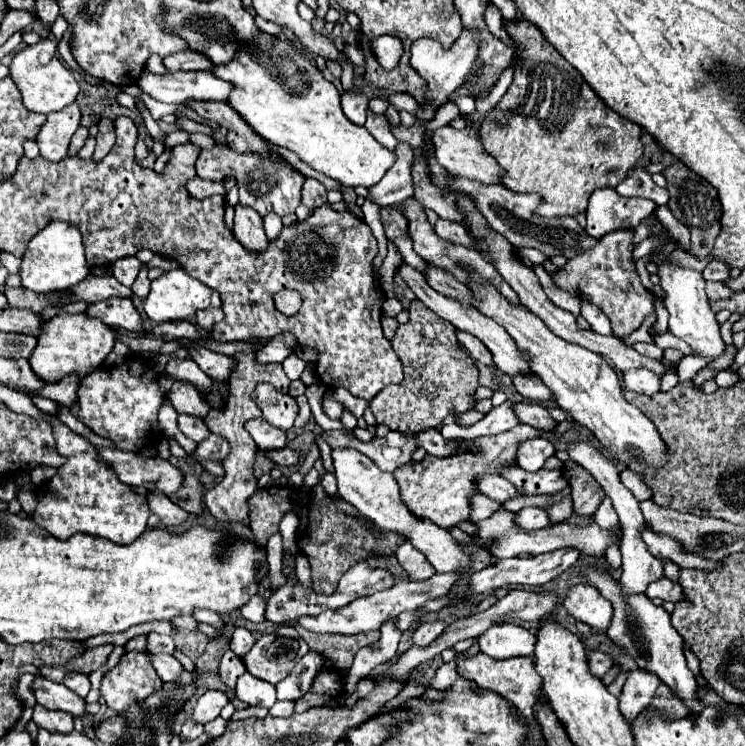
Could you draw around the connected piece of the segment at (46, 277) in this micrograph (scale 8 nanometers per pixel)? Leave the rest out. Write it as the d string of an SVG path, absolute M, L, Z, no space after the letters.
M59 220L51 222L49 226L45 226L39 234L35 234L29 240L27 250L21 258L21 268L19 268L23 286L33 292L41 292L41 294L67 290L69 286L75 286L77 282L85 280L87 274L89 274L89 268L85 262L85 250L83 250L79 230Z

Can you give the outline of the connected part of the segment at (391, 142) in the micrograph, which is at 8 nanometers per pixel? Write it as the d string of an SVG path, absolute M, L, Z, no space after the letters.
M367 110L367 120L364 125L369 133L389 150L395 150L398 141L391 132L391 125L385 115L374 114Z

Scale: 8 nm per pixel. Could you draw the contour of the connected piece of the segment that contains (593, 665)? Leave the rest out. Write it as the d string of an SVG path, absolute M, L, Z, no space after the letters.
M597 650L589 652L589 668L591 668L591 674L595 674L595 676L601 678L611 668L611 664L613 664L613 656L611 654L597 652Z

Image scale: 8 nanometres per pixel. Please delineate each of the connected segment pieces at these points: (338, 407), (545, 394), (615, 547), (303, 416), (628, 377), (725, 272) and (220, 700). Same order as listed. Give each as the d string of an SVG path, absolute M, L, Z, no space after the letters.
M327 391L323 396L323 410L330 418L340 420L344 407L339 401L334 399L330 392Z
M515 376L513 384L515 384L517 392L521 396L525 396L527 400L531 400L531 402L543 402L543 400L553 398L549 388L537 376Z
M613 542L613 544L607 548L605 556L607 556L609 566L613 566L613 568L619 568L619 566L621 566L621 552L619 552L619 544L617 544L617 542Z
M297 396L297 404L299 404L299 416L295 420L295 426L303 428L309 422L309 418L311 418L311 410L309 410L309 404L307 404L305 396Z
M627 370L623 372L623 384L627 390L637 394L655 394L661 390L661 378L651 370Z
M711 260L703 270L705 280L729 280L729 264L723 260Z
M209 690L209 692L205 692L205 694L199 698L199 702L197 702L197 706L195 706L195 712L193 712L193 718L195 718L197 722L205 724L205 722L217 718L219 712L223 710L223 706L225 706L227 702L229 702L229 698L227 698L225 692L221 692L221 690Z

